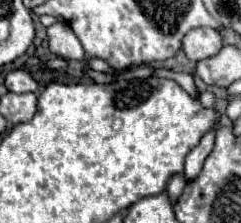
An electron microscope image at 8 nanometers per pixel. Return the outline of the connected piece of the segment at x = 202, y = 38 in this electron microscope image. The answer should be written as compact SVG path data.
M199 27L185 35L183 51L191 61L203 61L223 49L223 35L211 27Z

